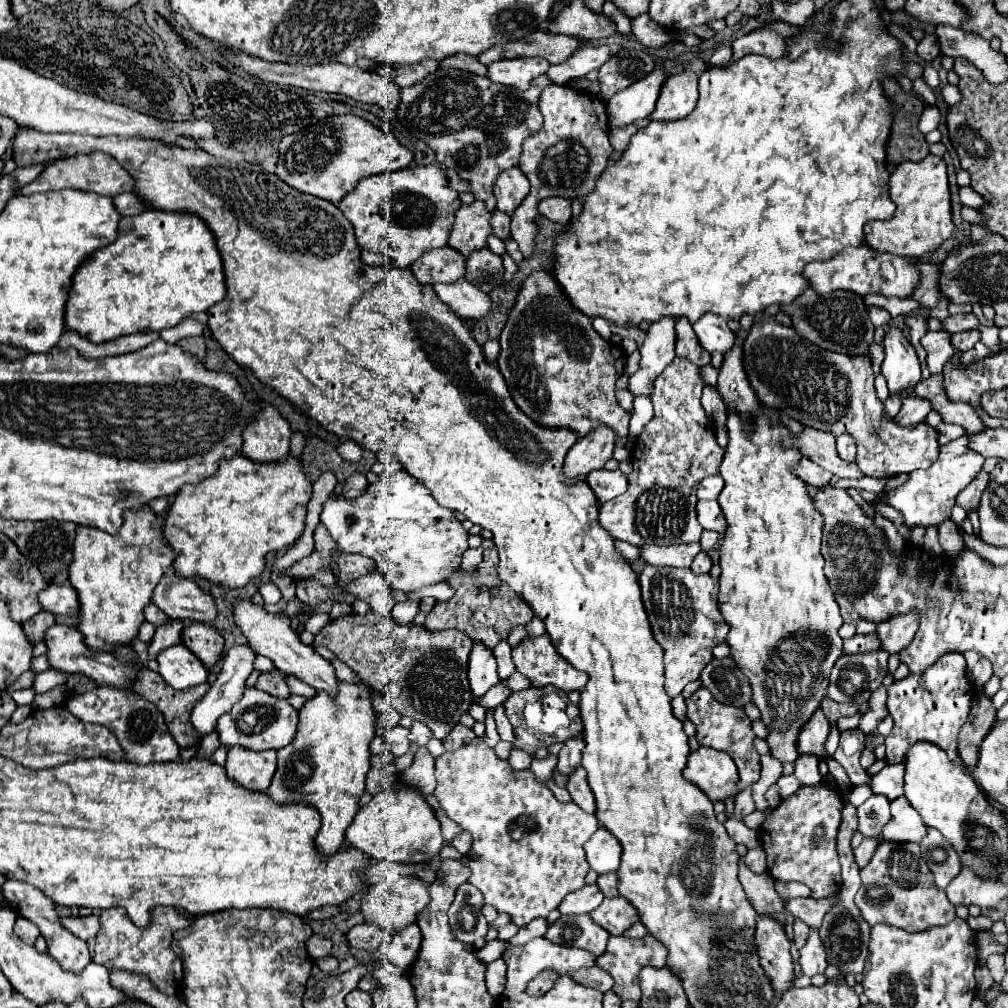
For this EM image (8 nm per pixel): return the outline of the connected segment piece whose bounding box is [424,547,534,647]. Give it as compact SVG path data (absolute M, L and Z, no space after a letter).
M496 547L484 549L484 559L474 573L454 573L448 583L454 587L454 597L442 603L436 603L434 609L426 617L426 629L462 629L470 635L470 639L486 643L488 647L496 647L500 641L508 637L512 627L526 625L534 617L532 607L518 597L516 593L508 591L506 585L498 579L498 551Z

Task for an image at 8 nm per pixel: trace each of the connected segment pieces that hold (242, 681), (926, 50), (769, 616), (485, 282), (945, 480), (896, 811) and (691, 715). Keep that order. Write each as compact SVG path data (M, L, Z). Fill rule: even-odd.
M244 645L244 647L232 647L226 655L224 655L224 665L222 665L222 671L218 675L218 679L212 683L210 691L200 699L200 703L196 703L192 715L190 715L190 721L192 721L192 727L194 731L198 733L198 737L206 737L208 733L214 731L216 727L216 721L220 715L224 715L226 711L230 711L230 707L242 697L242 691L244 691L244 685L246 685L246 679L248 675L254 671L254 657L256 653Z
M926 35L920 43L918 43L918 55L922 61L930 63L940 55L940 43L934 35Z
M760 405L756 415L750 417L748 425L750 429L744 429L742 417L736 411L728 411L728 445L720 463L720 477L726 481L726 485L718 497L728 529L720 547L722 575L718 603L722 617L730 625L726 641L730 645L732 657L738 667L746 671L746 677L754 687L754 705L762 711L762 721L770 729L768 745L772 749L772 757L786 763L796 761L796 741L800 727L826 697L830 669L842 655L842 639L838 635L838 629L842 627L842 615L834 599L834 591L830 589L830 583L824 575L824 559L820 553L822 513L816 509L814 499L808 493L808 485L802 483L798 475L794 475L794 467L798 467L798 461L802 459L802 453L796 447L796 435L782 425L780 411L768 405ZM744 585L750 585L748 597L744 595ZM798 631L826 635L830 639L826 639L826 643L824 639L816 643L812 639L798 641L790 637Z
M490 249L474 251L474 255L466 259L466 279L482 293L490 293L504 281L502 257L494 255Z
M962 435L960 439L942 447L940 459L930 469L918 469L910 473L904 485L886 493L886 499L894 509L902 513L904 525L908 529L914 529L918 525L922 527L940 525L950 517L952 507L956 505L956 495L960 493L960 489L966 487L966 483L970 483L970 479L974 479L974 475L982 469L982 463L984 463L984 457L978 451L970 449L968 437Z
M906 797L894 799L890 805L890 811L892 811L892 819L882 829L884 841L890 839L896 843L902 843L902 841L920 843L924 839L926 825L922 823L922 817L918 815L918 811L910 805Z
M704 687L692 693L692 697L686 699L686 705L688 705L688 719L696 725L698 743L704 747L712 747L716 751L724 751L736 761L740 773L738 781L740 789L746 789L748 785L756 783L760 779L760 753L754 749L756 735L752 731L752 721L746 717L744 709L716 701Z

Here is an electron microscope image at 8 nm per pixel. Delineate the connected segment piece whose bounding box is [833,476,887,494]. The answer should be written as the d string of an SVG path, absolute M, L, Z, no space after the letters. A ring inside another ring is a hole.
M864 476L860 479L839 479L833 487L843 489L853 487L859 490L867 490L869 492L882 494L884 492L886 481L887 480L884 478L876 479Z

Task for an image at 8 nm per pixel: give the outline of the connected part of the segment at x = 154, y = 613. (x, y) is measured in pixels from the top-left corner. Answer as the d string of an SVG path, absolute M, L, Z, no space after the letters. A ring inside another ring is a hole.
M152 601L144 607L144 617L146 617L146 621L148 623L152 623L152 625L156 625L156 627L160 627L160 625L164 625L166 623L166 613L164 611L160 611Z

